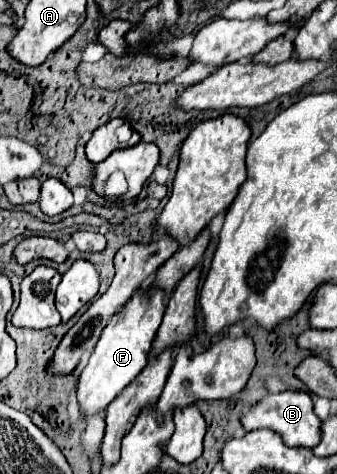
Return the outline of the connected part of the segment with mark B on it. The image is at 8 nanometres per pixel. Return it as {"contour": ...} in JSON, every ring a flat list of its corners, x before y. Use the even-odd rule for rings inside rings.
{"contour":[[285,390,279,394,267,394,257,406,253,406,243,418,243,428,257,430,257,428,269,428,277,432,287,446,305,446,313,448,321,442,321,420,313,412,311,396,303,390]]}

